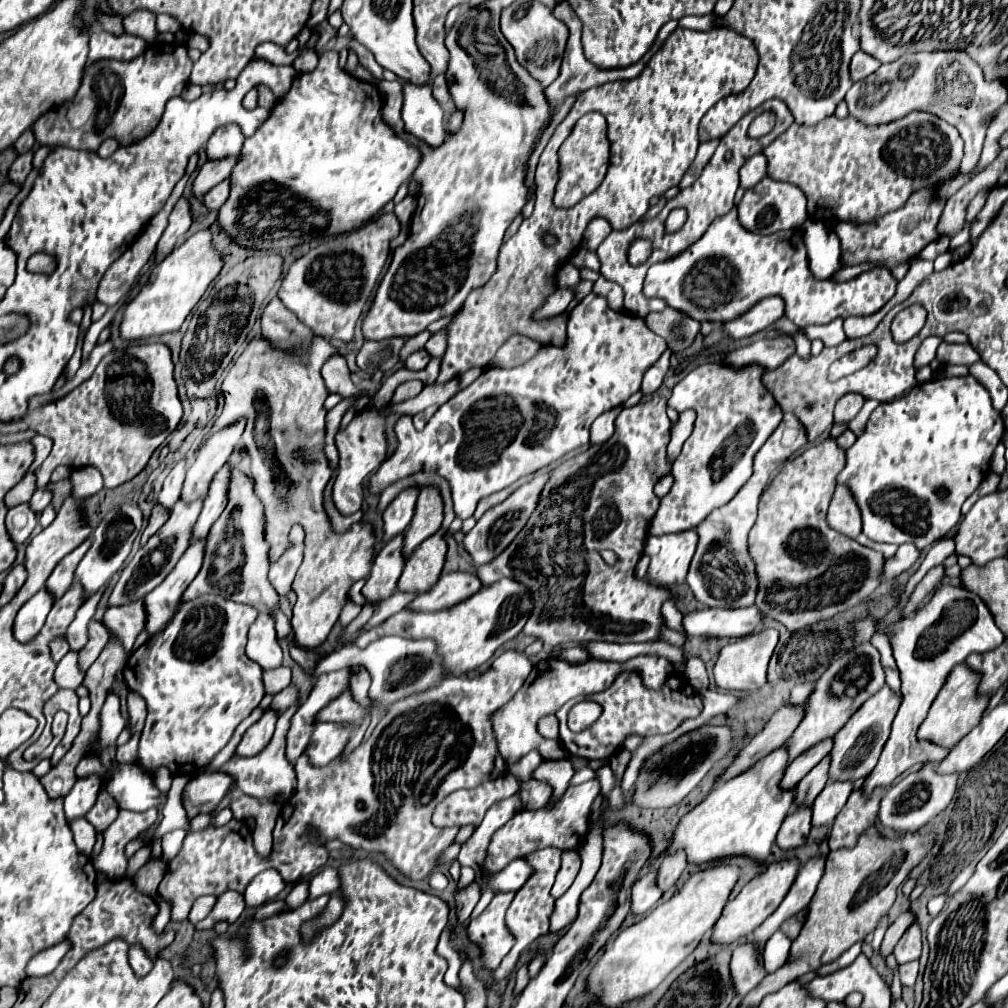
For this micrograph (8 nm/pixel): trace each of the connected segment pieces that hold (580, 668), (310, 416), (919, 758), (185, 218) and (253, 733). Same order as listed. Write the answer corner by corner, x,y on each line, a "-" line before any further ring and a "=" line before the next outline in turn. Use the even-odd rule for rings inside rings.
637,656
627,662
609,662
609,660
597,660
597,658
591,658
583,664
569,664
561,658
547,658
547,660
539,662
533,668
533,672
529,674
527,682
521,686
521,690
505,706
501,706
501,710
497,710
497,714
493,714
493,732
495,732
497,748
499,754
503,756
503,760
509,764
519,762
531,750
537,750
545,760
547,758
551,758
551,760
563,758
567,754
567,750
561,748
561,744
557,740
549,740
539,734
539,730
537,730
539,718
555,714
571,698
607,690
611,686
611,682
615,682
617,674
621,674
621,672
637,672
637,674
641,674
645,688
661,690
661,686
665,686
669,674
673,672
673,666
669,660
665,660
661,656
=
313,336
311,338
311,346
307,348
307,364
301,364
303,354
299,350
281,350
281,348
273,348
273,344
267,338
253,338
249,342
249,346
245,348
245,352
237,358
237,362
233,364
231,372
227,374
221,390
223,390
223,412
221,416
215,420
215,424
209,428
209,432
205,434
205,438
209,438
209,434
217,434
217,430
225,430
225,426
233,426
233,422
237,422
237,418
245,418
247,426
243,432
243,444
247,446
249,454
251,454
251,476
255,480
255,492
259,496
259,500
265,506
265,536
271,544
269,556
271,562
277,560
285,548
287,548
287,534
291,530
293,524
301,524
305,528
305,558
303,564
297,570
295,582
293,582
293,590
297,594
297,602
293,606
293,632
295,632
295,640
301,646
319,646
321,642
325,642
325,638
329,636
333,624
339,618
339,612
343,608
343,604
347,602
347,592
351,588
353,582
367,578
369,570
371,570
371,558
373,558
373,528
369,524
355,524
351,526
351,530
347,530
345,534
335,534
331,524
329,524
329,516
323,510
323,490
331,478
331,468
329,462
325,458
323,452
323,438
325,438
325,398
329,396
323,376
321,376
321,366
325,364
325,360
335,352
335,348
321,336
-
257,400
265,400
265,404
269,406
269,434
273,438
273,452
265,452
257,440
255,440
255,420
257,420
-
301,450
309,452
309,456
313,456
313,464
305,464
301,458
=
951,584
939,586
933,598
921,610
917,610
913,618
905,618
905,622
893,626
891,632
893,632
893,656
903,682
901,684
903,702
893,720
891,736
889,742
885,744
885,750
881,752
877,770
873,770
873,774
869,774
869,778
865,778
863,782
863,794
867,796
879,786
889,788
893,780
899,778
913,764
939,762
945,758
945,754
949,752
947,748
933,746
933,742
917,738
917,730
927,716
931,702
945,684
945,678
953,670
953,666
961,664
973,652
981,654
995,650
1005,640
985,602
967,588
=
181,198
181,200
175,204
175,208
173,208
173,212
171,212
171,216
169,216
169,224
167,224
165,232
161,234
161,240
159,240
157,248
155,248
155,258
153,258
153,264
151,264
151,266
159,264
159,262
175,248
177,240
187,232
189,224
191,224
189,202
187,202
185,198
=
267,708
265,714
243,734
243,738
235,750
235,756
255,756
257,752
261,752
263,746
267,746
269,738
273,736
277,718
279,718
279,714
273,708

